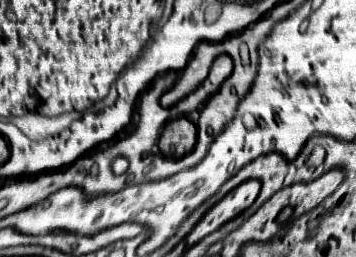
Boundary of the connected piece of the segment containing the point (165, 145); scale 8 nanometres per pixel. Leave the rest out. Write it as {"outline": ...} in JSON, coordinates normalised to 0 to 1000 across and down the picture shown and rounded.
{"outline":[[[522,455],[472,471],[444,549],[449,595],[472,619],[517,611],[522,595],[534,595],[534,580],[545,580],[545,564],[551,564],[551,494]]]}

